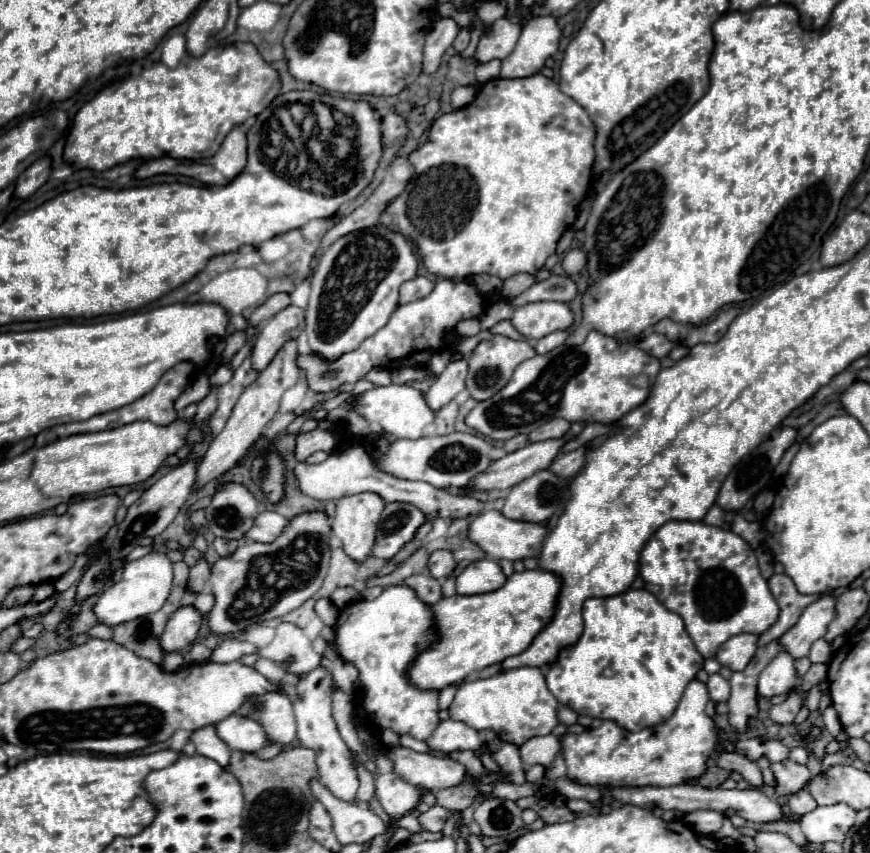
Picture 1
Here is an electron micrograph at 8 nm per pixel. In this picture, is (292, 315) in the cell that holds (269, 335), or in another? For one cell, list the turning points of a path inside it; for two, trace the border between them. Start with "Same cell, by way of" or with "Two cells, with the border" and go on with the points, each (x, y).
Same cell, by way of (283, 326)

